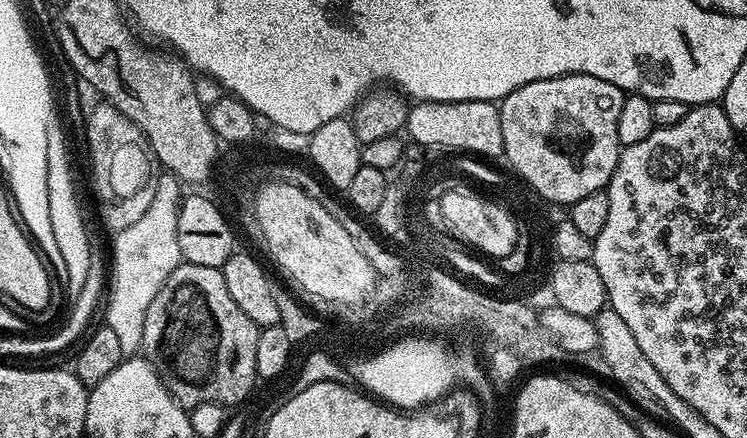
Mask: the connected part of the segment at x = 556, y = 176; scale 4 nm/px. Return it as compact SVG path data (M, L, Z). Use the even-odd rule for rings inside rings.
M574 72L571 76L555 76L554 78L546 78L538 82L530 82L526 86L514 90L509 96L505 96L503 100L499 101L498 104L500 117L502 118L504 156L506 160L509 160L511 170L519 169L524 172L529 180L532 180L533 184L540 188L540 191L555 200L571 200L574 203L578 202L578 198L586 198L586 194L605 191L620 161L622 145L618 138L618 114L622 110L622 102L625 95L624 91L618 86L614 86L602 78L587 76L584 72Z

